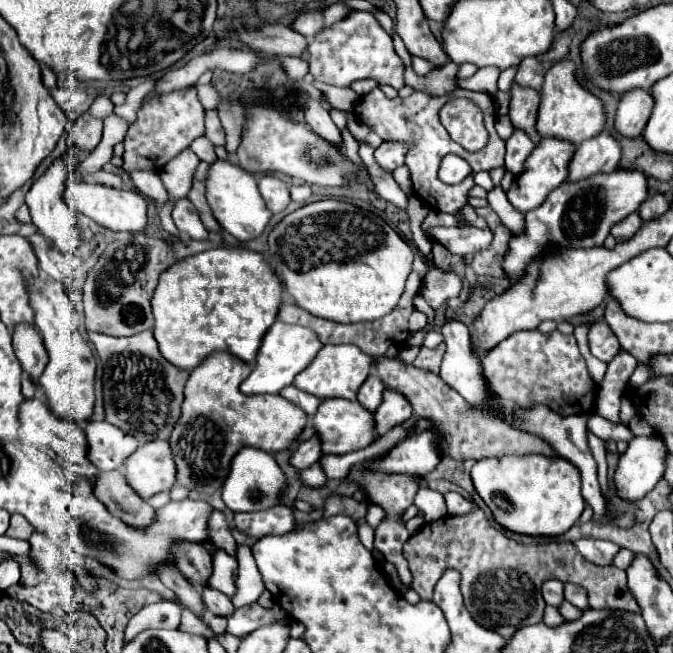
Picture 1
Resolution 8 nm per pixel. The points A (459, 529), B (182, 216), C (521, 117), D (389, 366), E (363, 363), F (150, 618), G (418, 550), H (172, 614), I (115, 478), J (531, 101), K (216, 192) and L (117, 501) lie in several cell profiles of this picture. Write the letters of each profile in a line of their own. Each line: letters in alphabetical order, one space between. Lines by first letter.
A G
B
C J
D
E
F H
I L
K

